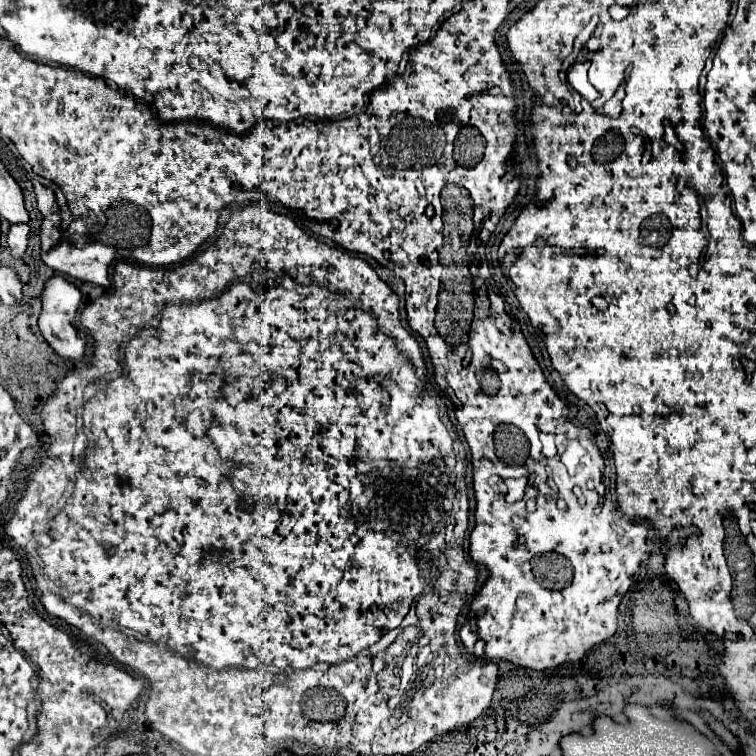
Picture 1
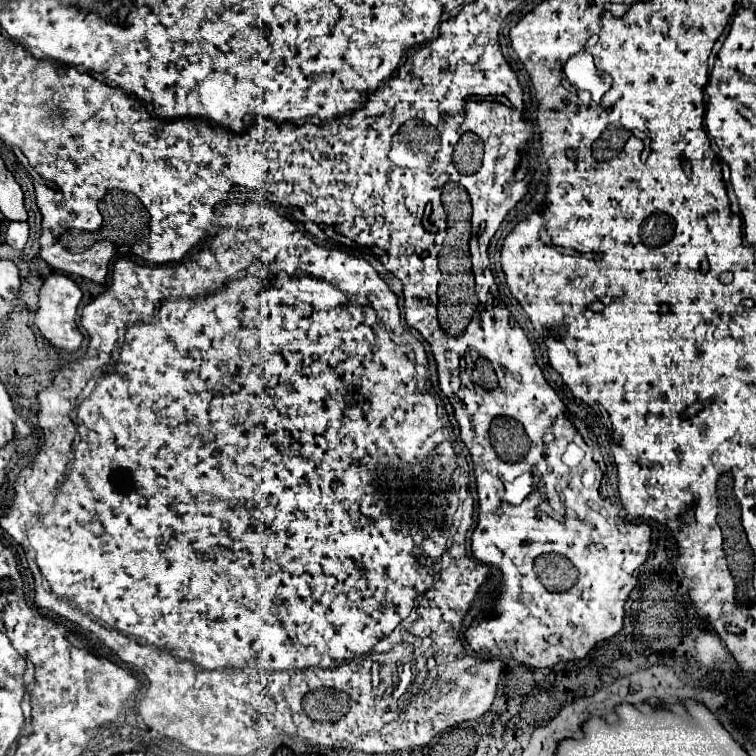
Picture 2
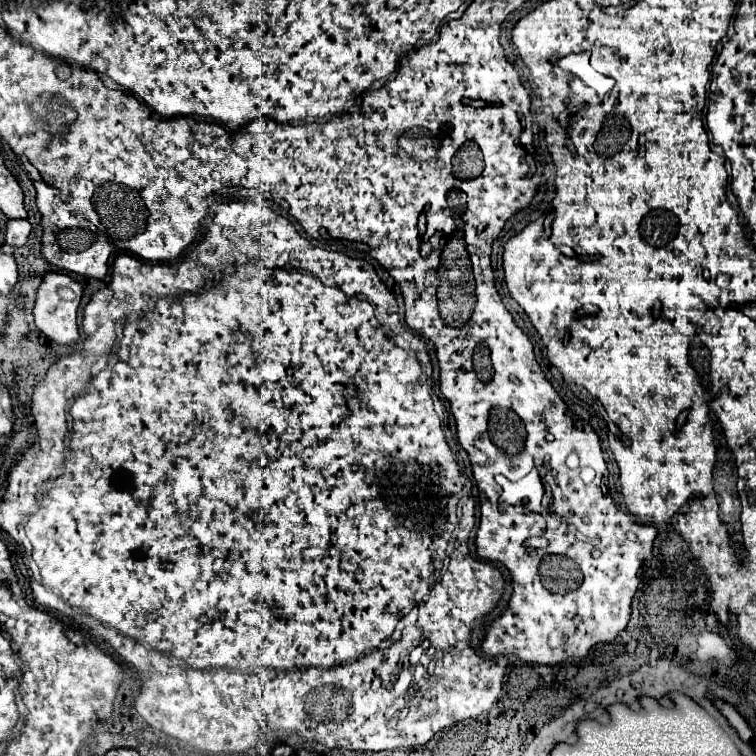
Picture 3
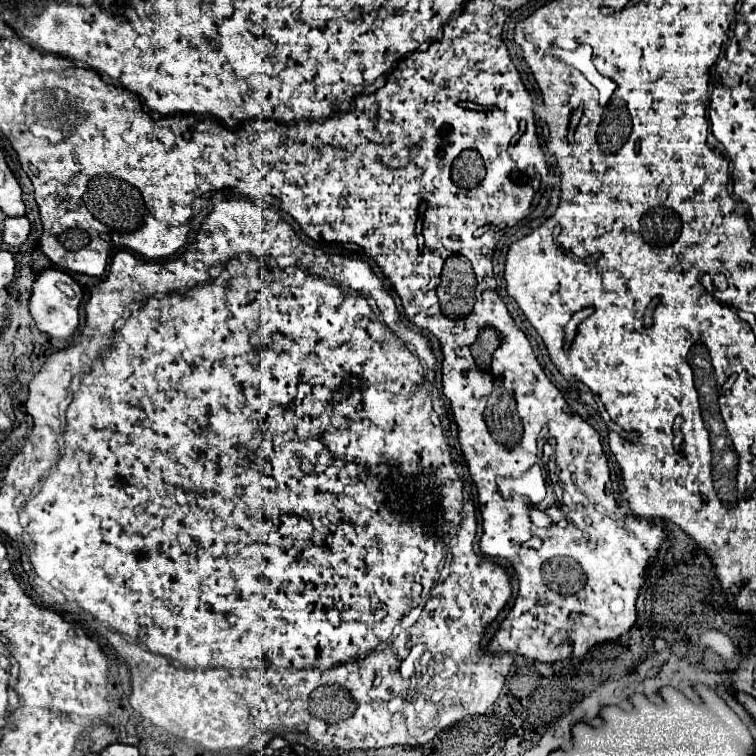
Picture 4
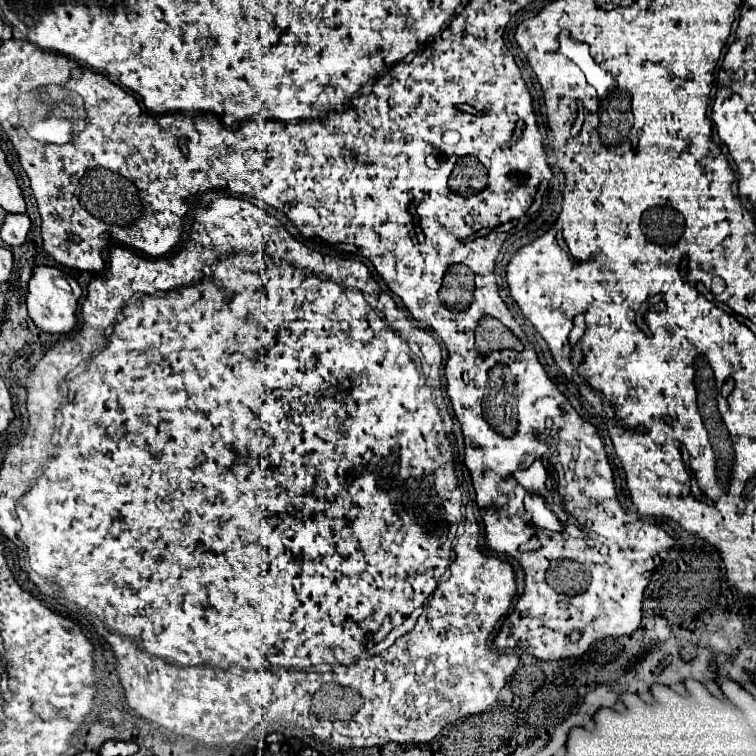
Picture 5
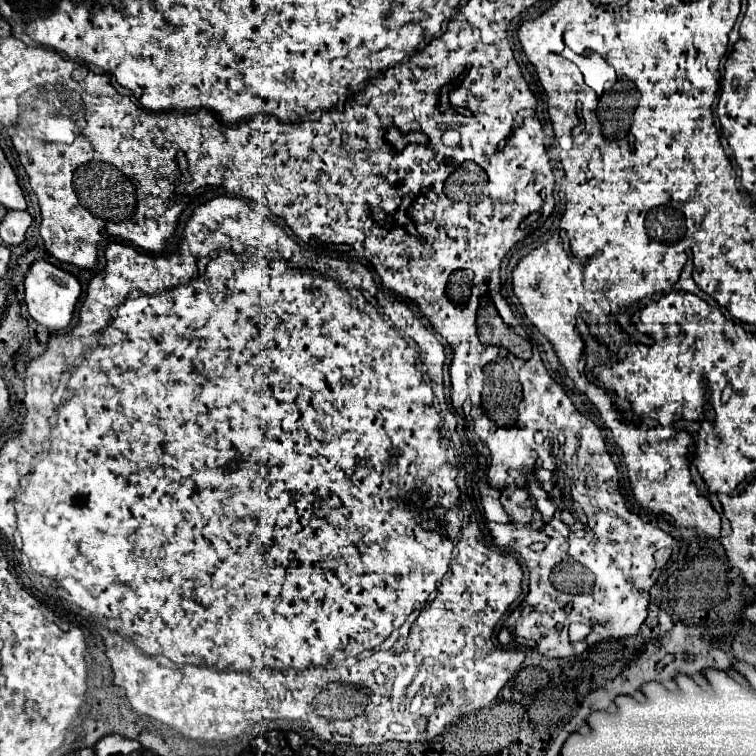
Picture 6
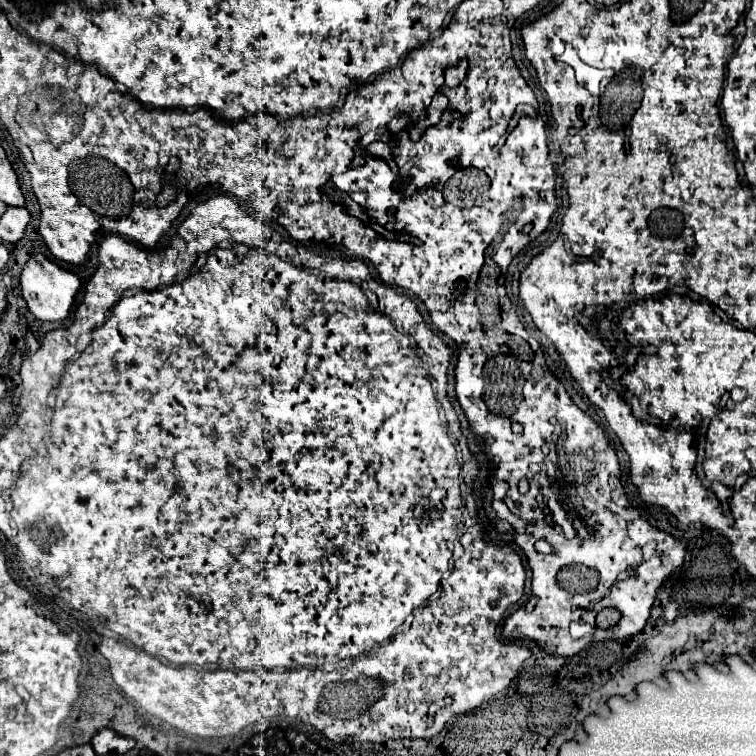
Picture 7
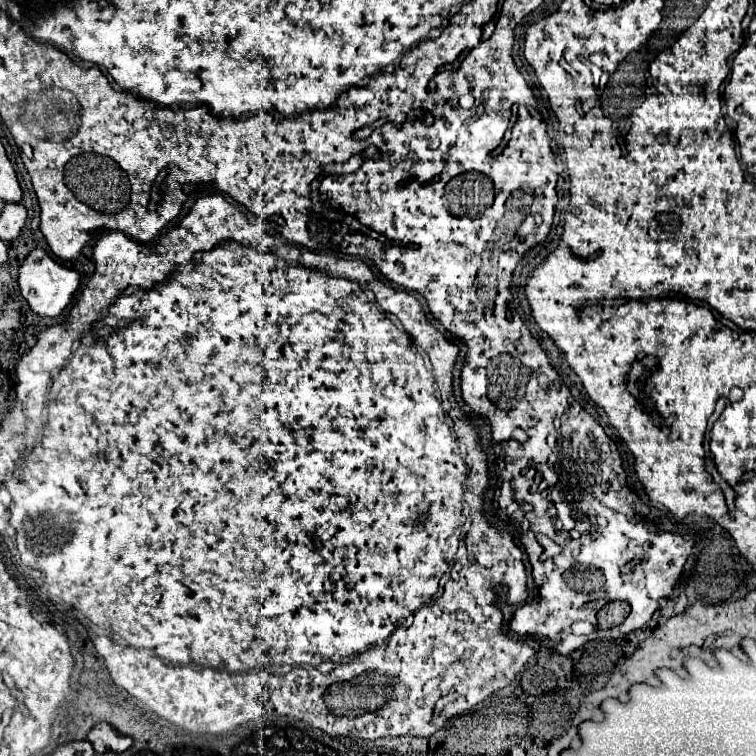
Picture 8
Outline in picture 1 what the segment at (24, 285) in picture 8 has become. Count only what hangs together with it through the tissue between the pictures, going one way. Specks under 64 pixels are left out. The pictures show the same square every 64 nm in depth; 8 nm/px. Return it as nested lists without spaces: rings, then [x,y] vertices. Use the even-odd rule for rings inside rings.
[[[60,276],[50,278],[42,292],[42,314],[38,318],[38,328],[40,328],[42,336],[46,338],[46,342],[54,348],[54,352],[68,360],[82,360],[84,348],[86,348],[86,338],[82,336],[78,322],[76,322],[76,312],[78,312],[80,300],[82,300],[80,290],[72,282],[64,280]]]

